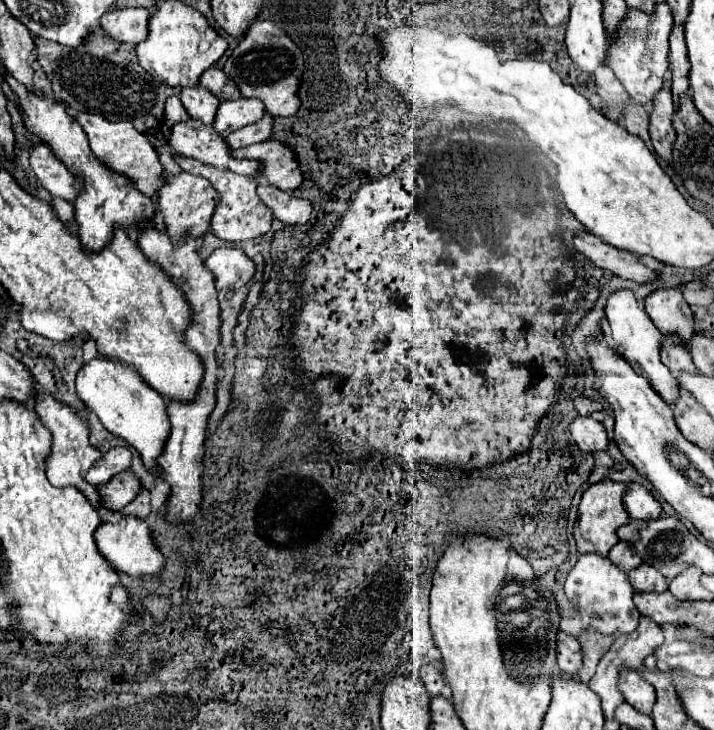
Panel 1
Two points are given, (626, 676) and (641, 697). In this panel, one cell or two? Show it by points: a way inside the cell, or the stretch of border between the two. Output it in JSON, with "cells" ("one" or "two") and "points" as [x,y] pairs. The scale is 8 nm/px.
{"cells":"one","points":[[636,684]]}

